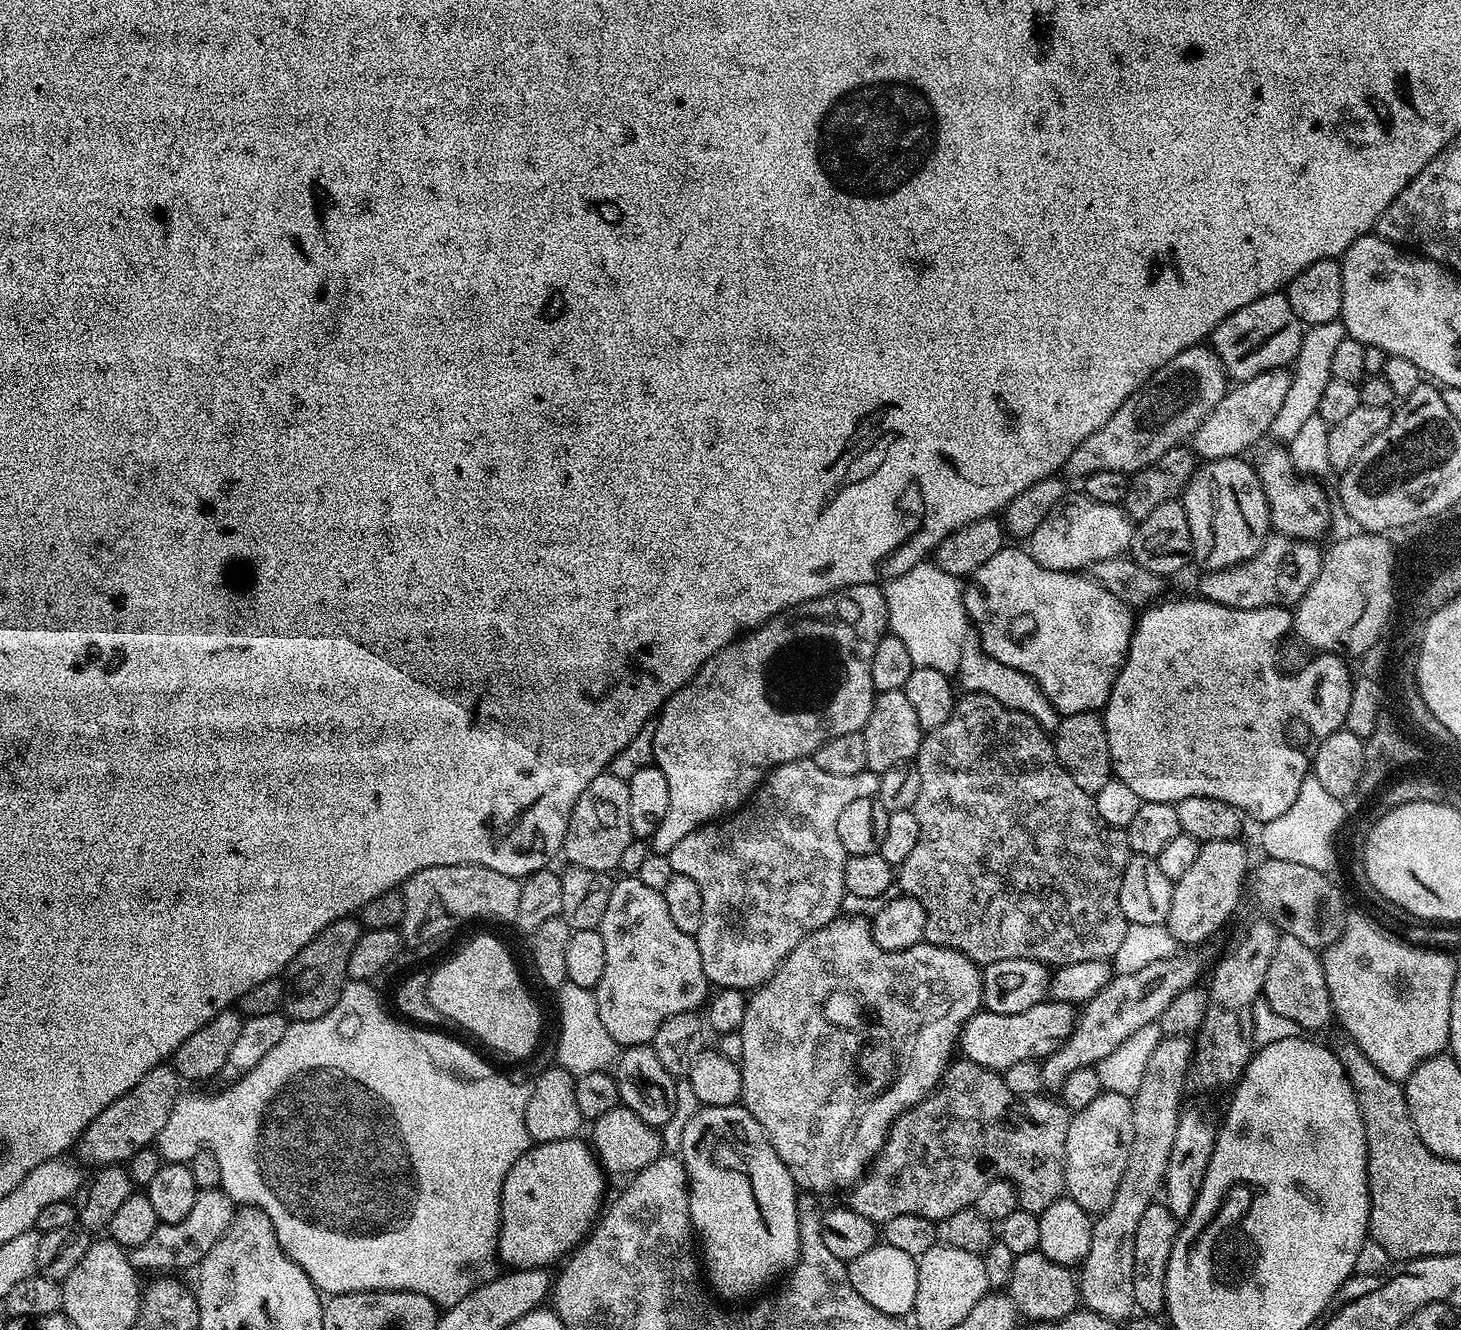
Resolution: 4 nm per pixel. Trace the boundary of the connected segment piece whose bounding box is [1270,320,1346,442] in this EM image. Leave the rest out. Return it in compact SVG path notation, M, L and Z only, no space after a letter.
M1340 320L1334 322L1322 322L1321 324L1311 325L1305 331L1302 338L1302 346L1298 350L1294 361L1292 381L1290 382L1290 391L1286 393L1286 402L1278 410L1278 418L1274 418L1271 439L1276 442L1287 442L1298 434L1298 429L1307 422L1311 416L1318 413L1318 402L1322 402L1322 390L1326 390L1326 382L1330 382L1332 371L1330 366L1334 359L1334 354L1340 343L1345 338L1344 325Z

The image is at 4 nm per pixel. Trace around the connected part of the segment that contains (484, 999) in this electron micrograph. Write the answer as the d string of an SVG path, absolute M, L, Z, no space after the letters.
M476 936L461 952L456 952L440 969L434 971L428 978L428 993L430 994L430 1002L434 1002L434 1010L438 1010L438 1014L445 1020L453 1020L460 1028L465 1028L468 1032L473 1032L478 1039L484 1044L489 1044L492 1048L497 1048L500 1052L505 1052L508 1056L528 1056L536 1048L536 1043L540 1040L540 1008L536 1005L534 997L528 993L528 988L524 985L524 980L520 977L520 972L516 969L516 964L512 961L512 956L508 953L508 948L496 936Z

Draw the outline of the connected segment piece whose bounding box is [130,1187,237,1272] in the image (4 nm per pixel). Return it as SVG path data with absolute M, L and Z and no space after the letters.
M223 1188L199 1189L194 1198L194 1207L186 1214L186 1218L182 1218L182 1222L157 1223L154 1234L150 1234L150 1239L142 1242L142 1246L131 1249L132 1264L138 1270L153 1268L156 1272L164 1272L167 1268L195 1269L226 1234L232 1219L236 1216L236 1210L237 1205L225 1194Z

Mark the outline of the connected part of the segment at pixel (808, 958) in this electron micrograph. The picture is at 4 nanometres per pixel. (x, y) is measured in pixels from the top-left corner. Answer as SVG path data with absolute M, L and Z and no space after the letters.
M841 915L835 920L831 920L826 926L814 930L794 950L788 957L780 963L778 969L768 983L760 985L751 993L746 1018L742 1018L742 1026L738 1033L741 1048L738 1055L740 1073L742 1074L742 1097L743 1107L748 1109L748 1113L764 1128L764 1133L768 1135L768 1141L774 1146L778 1158L790 1170L794 1182L801 1189L812 1194L820 1192L832 1192L835 1188L851 1189L852 1185L868 1171L869 1164L875 1160L876 1155L882 1150L884 1139L888 1137L888 1132L892 1129L893 1123L886 1122L886 1112L880 1112L878 1106L872 1106L870 1112L864 1118L864 1126L870 1124L870 1128L860 1130L858 1134L858 1148L850 1148L850 1152L844 1154L842 1158L842 1142L854 1142L854 1112L864 1110L870 1102L882 1100L882 1102L892 1102L892 1112L896 1117L903 1112L920 1103L925 1096L929 1095L939 1085L945 1068L953 1059L954 1049L957 1047L960 1032L964 1029L964 1023L971 1016L981 1011L984 999L984 977L981 969L969 956L963 956L953 948L943 948L937 944L921 942L910 946L900 952L900 958L906 962L916 962L920 968L934 970L934 978L942 978L942 1000L946 998L946 1012L938 1010L938 1020L930 1024L930 1032L926 1032L926 1056L918 1056L918 1060L910 1060L906 1066L906 1072L902 1074L900 1082L888 1092L884 1098L882 1096L870 1096L870 1078L898 1078L898 1066L896 1058L888 1056L888 1070L878 1064L876 1056L870 1064L870 1070L864 1070L864 1062L858 1062L848 1066L850 1054L882 1054L882 1040L888 1040L882 1028L884 1018L882 1012L878 1010L876 1004L872 1004L864 992L868 990L858 990L856 986L844 984L844 988L832 988L832 980L828 974L834 970L828 970L828 966L870 966L872 960L866 960L874 956L876 960L882 960L882 954L887 954L874 942L872 937L872 926L867 915L847 916Z

